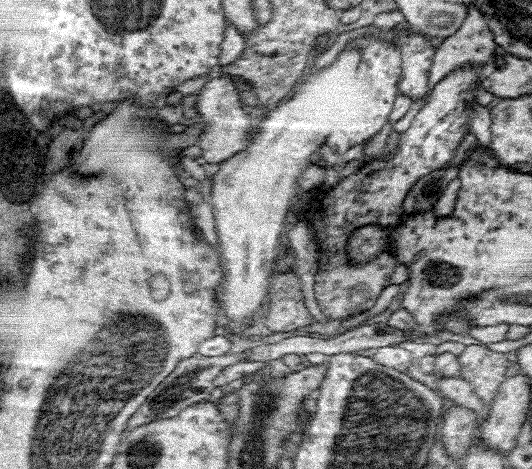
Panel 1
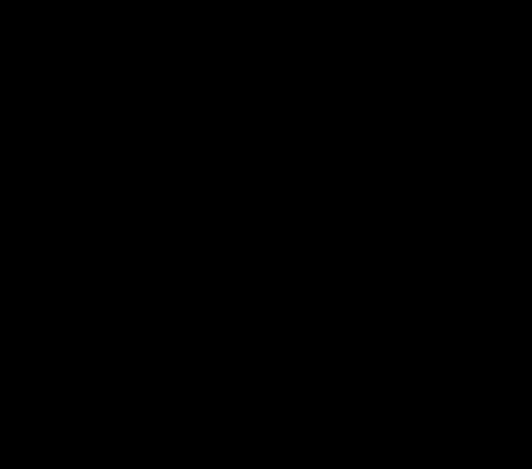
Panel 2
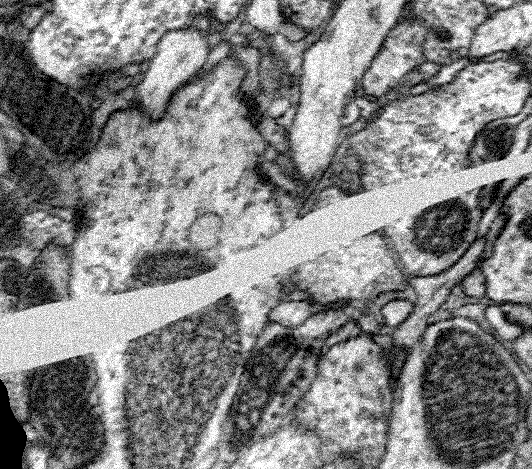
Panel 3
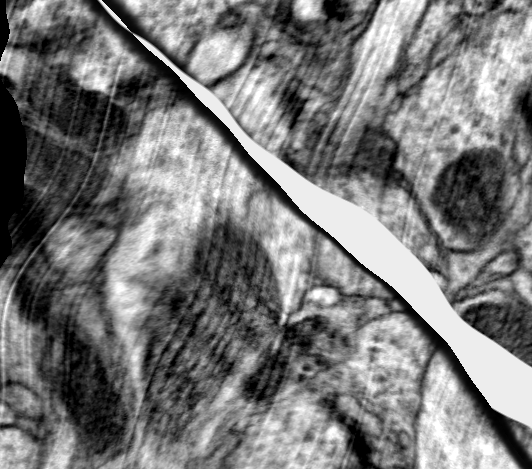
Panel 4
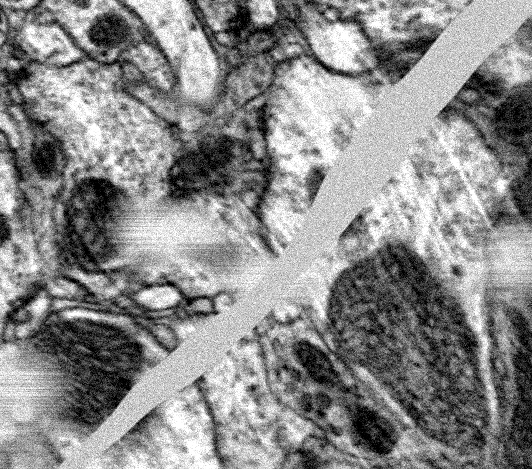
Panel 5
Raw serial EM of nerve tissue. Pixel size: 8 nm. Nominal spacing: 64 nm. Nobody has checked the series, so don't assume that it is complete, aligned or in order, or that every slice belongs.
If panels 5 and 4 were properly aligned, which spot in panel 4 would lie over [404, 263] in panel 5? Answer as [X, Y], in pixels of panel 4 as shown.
[213, 233]

